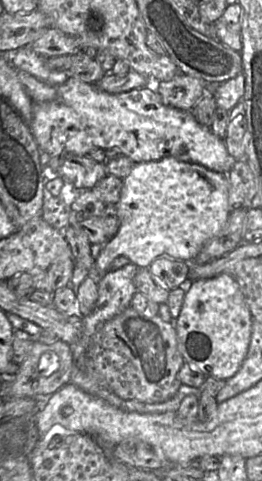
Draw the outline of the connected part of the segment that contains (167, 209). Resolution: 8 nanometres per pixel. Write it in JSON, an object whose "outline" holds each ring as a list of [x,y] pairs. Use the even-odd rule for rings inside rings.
{"outline":[[[174,157],[136,163],[129,175],[123,179],[120,199],[115,206],[119,230],[95,258],[94,270],[89,275],[94,280],[100,280],[109,272],[113,261],[119,256],[128,258],[138,268],[148,268],[162,257],[192,262],[203,245],[222,230],[228,219],[228,175]]]}

